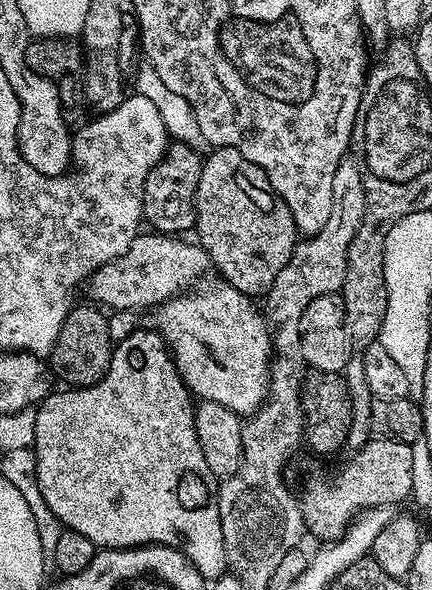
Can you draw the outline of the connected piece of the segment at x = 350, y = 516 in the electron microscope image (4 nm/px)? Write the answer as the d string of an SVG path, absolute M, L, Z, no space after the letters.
M380 436L370 437L369 441L352 455L353 459L337 474L332 482L329 478L317 474L305 482L305 495L300 495L301 511L305 517L305 528L310 535L318 538L318 543L328 544L336 542L344 536L354 518L363 510L378 508L393 508L396 502L408 499L412 492L412 448L408 442L396 442L390 438Z

